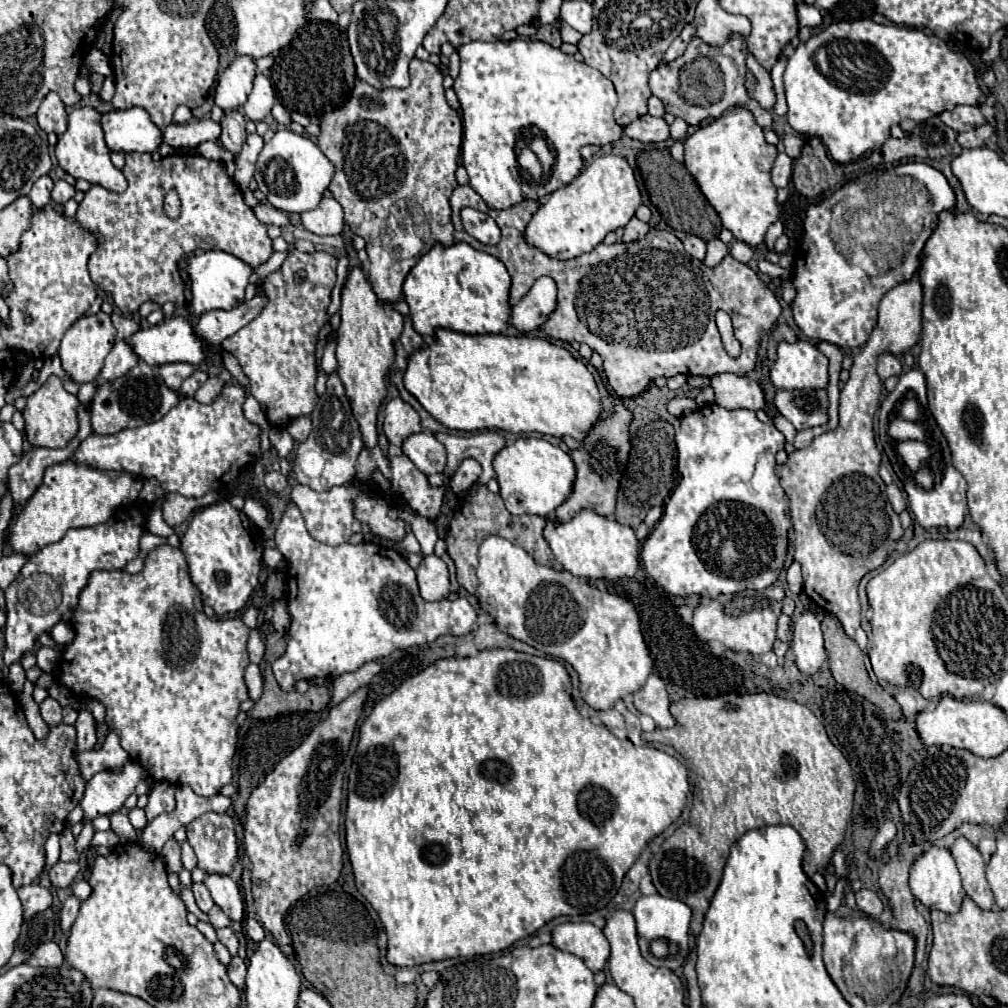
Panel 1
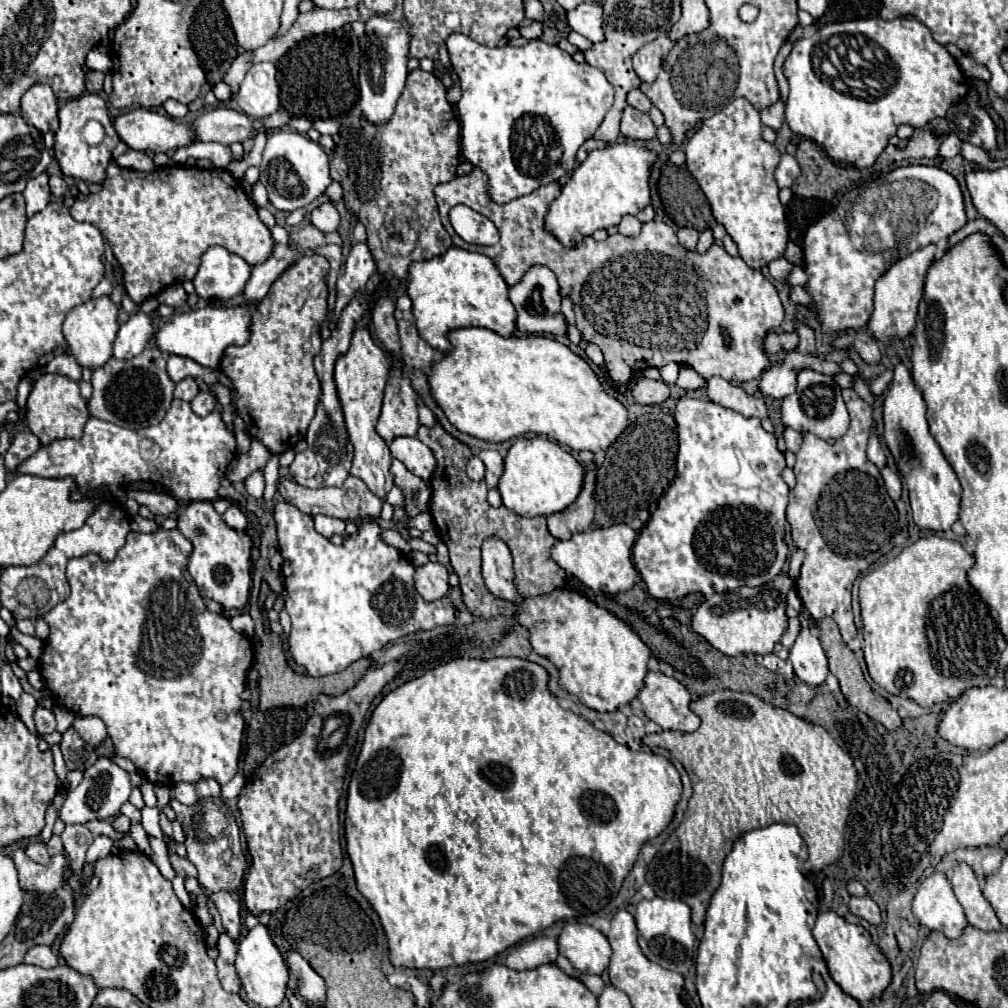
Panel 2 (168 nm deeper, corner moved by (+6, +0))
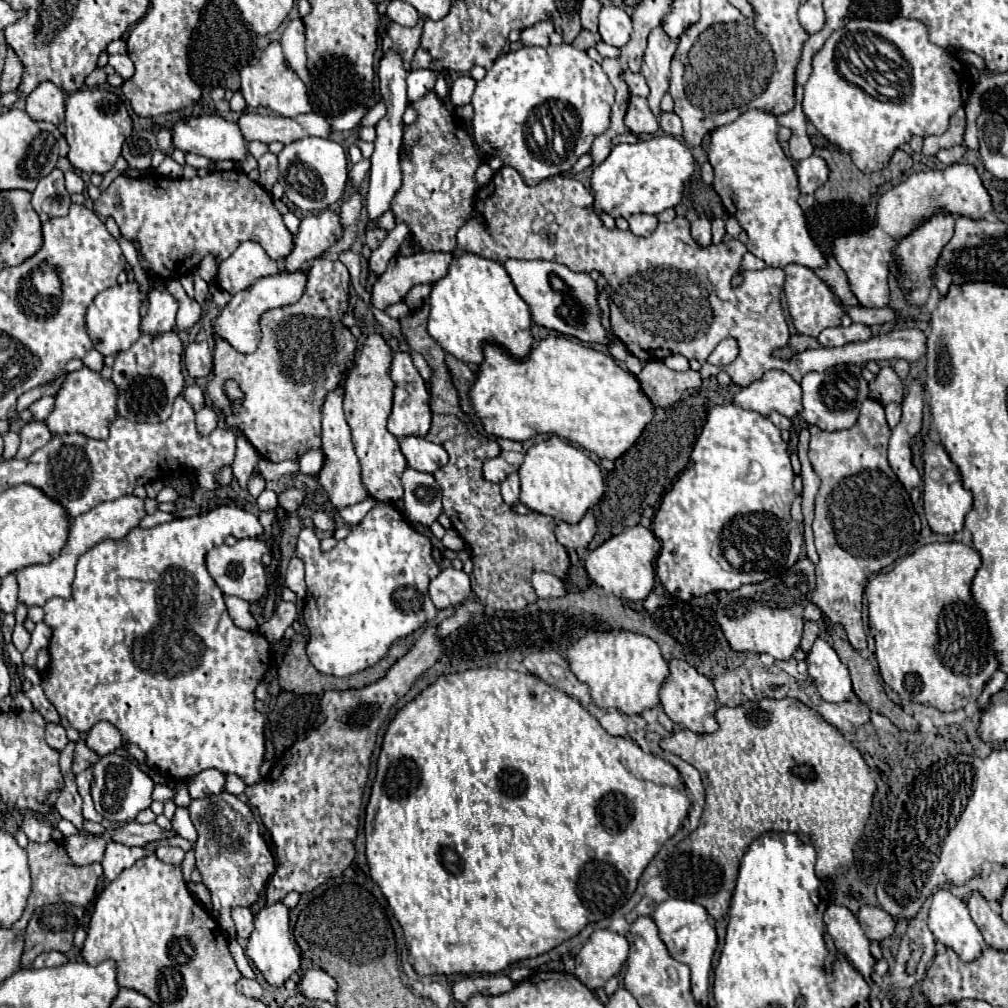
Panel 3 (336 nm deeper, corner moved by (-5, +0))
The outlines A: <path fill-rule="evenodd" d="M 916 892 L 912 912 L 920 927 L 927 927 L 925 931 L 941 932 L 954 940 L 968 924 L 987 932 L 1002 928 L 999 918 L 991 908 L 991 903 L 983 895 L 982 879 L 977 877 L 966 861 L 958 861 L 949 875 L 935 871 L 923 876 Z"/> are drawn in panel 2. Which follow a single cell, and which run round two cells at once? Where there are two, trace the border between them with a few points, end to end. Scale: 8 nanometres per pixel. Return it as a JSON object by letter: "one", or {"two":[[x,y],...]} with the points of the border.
{"A":{"two":[[948,875],[948,881],[968,923]]}}

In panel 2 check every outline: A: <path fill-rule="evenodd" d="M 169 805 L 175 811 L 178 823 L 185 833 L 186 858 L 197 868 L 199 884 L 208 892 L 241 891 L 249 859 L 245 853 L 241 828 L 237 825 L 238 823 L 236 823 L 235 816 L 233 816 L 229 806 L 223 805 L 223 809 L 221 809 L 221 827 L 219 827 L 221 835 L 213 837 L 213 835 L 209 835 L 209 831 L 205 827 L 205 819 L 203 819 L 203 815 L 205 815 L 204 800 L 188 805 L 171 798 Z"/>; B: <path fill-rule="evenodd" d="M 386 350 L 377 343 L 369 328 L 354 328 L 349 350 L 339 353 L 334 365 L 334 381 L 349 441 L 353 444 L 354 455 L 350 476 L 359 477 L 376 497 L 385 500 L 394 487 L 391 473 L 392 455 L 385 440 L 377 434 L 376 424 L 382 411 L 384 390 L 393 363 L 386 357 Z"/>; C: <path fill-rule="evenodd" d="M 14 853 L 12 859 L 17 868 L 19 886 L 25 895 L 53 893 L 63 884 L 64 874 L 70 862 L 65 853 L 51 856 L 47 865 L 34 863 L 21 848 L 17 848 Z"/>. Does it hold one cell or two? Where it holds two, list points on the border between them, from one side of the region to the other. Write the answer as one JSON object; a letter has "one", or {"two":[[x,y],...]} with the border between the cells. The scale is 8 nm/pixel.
{"A":"one","B":"one","C":"one"}

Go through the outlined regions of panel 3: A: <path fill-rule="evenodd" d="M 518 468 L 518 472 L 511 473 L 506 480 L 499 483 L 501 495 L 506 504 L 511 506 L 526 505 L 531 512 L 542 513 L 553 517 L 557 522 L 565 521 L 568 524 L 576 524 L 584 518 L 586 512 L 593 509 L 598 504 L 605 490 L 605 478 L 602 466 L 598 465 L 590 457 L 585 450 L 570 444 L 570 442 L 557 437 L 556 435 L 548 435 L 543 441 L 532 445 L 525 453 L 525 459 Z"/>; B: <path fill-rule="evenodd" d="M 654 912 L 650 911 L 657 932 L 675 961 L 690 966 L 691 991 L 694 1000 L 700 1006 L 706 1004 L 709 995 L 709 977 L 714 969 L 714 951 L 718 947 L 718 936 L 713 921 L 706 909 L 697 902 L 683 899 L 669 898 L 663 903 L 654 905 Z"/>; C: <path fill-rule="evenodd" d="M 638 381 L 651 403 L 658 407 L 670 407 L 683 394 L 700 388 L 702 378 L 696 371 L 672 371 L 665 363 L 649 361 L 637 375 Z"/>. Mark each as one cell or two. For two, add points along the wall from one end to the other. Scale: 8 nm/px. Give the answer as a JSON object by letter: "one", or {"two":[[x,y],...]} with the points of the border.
{"A":{"two":[[518,472],[520,481],[518,499],[521,503]]},"B":"one","C":"one"}

